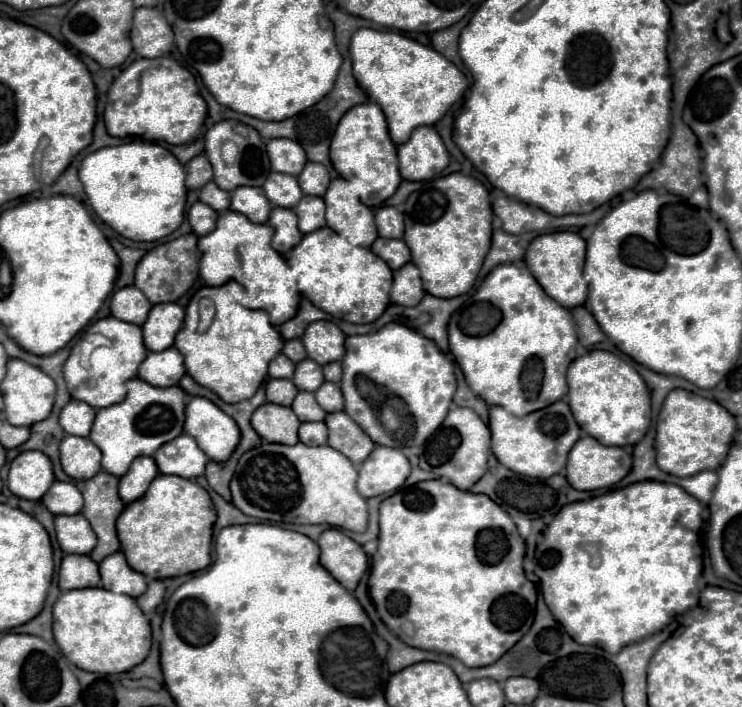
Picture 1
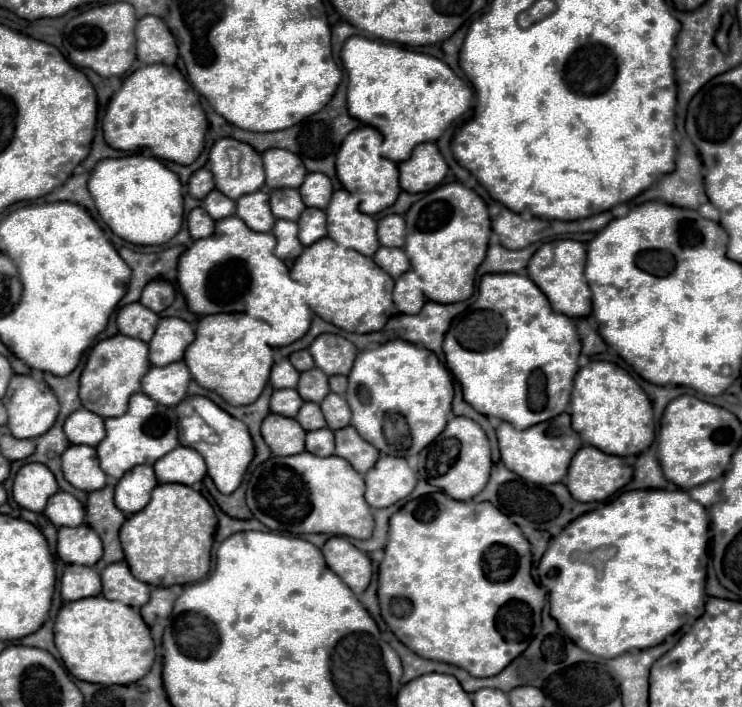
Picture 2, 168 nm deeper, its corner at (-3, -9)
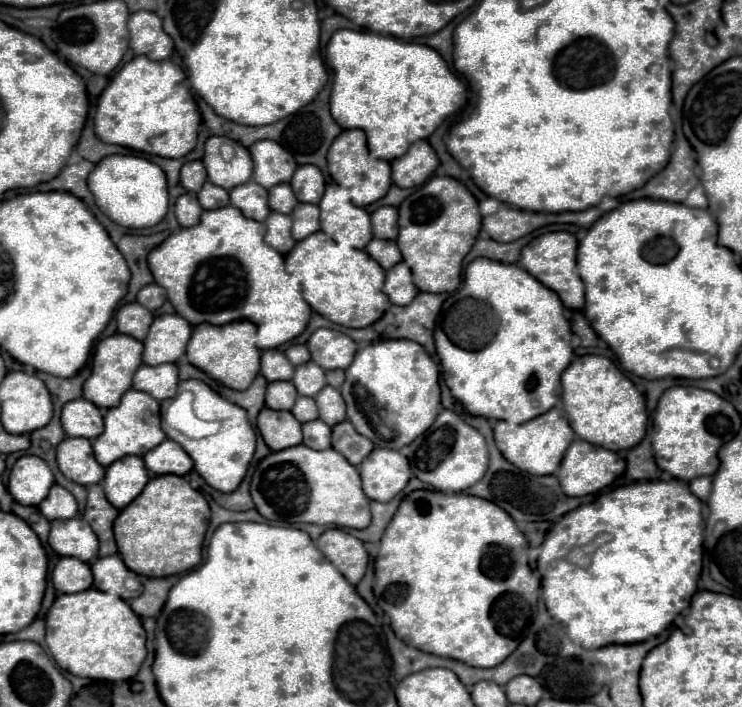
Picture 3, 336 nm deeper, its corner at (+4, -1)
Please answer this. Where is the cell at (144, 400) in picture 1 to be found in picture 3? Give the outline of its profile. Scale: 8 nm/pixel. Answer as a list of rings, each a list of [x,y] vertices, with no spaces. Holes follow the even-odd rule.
[[[131,388],[123,394],[119,406],[109,408],[105,412],[105,430],[103,430],[101,436],[97,436],[93,440],[93,450],[95,450],[97,462],[101,462],[101,466],[107,468],[123,456],[129,456],[129,454],[143,456],[143,454],[147,454],[151,448],[155,448],[163,440],[165,440],[165,432],[161,430],[159,402],[153,396]]]

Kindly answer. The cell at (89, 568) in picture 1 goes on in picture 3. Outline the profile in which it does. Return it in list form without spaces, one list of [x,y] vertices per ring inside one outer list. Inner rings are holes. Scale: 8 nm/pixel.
[[[61,558],[53,570],[53,586],[61,594],[81,592],[91,588],[93,574],[87,562],[79,558]]]

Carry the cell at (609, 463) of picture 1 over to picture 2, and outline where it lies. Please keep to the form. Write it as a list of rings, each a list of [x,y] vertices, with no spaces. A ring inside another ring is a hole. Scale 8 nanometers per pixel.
[[[582,446],[570,462],[566,486],[568,486],[574,500],[578,500],[578,502],[598,502],[598,500],[610,498],[614,492],[624,488],[630,480],[632,480],[632,468],[620,456],[604,454],[602,450],[598,450],[594,446]]]

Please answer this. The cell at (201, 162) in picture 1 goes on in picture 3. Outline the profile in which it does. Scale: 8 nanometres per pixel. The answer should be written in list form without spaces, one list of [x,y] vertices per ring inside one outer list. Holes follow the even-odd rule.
[[[193,160],[193,162],[185,162],[181,168],[181,184],[185,190],[191,192],[199,192],[201,186],[207,182],[207,172],[201,160]]]

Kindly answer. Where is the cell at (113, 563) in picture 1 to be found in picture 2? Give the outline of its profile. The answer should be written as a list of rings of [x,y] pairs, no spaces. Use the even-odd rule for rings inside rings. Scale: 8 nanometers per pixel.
[[[114,562],[106,566],[101,574],[102,590],[98,596],[104,596],[112,602],[124,602],[136,612],[144,606],[150,598],[150,586],[146,582],[136,580],[126,562]]]

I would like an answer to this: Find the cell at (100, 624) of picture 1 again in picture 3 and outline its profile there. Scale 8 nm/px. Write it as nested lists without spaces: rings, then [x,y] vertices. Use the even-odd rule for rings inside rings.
[[[89,588],[77,594],[59,594],[45,618],[45,642],[59,668],[95,680],[129,680],[145,660],[145,630],[131,606],[101,590]]]

